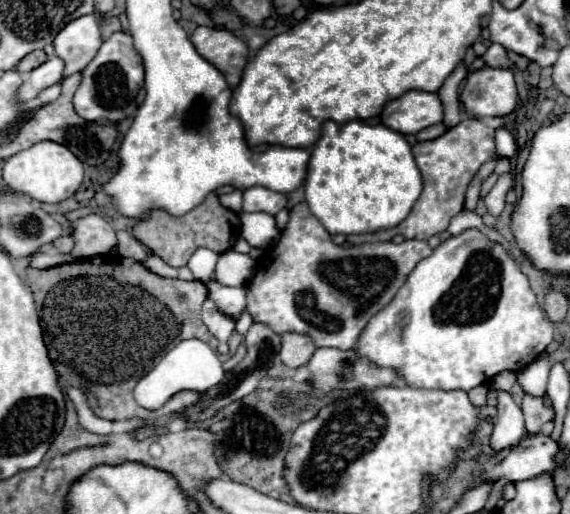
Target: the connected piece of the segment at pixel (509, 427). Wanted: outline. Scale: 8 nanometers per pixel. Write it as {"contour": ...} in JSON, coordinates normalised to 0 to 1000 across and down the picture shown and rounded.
{"contour":[[[870,761],[874,776],[874,807],[867,815],[867,839],[860,862],[870,877],[898,870],[919,846],[919,811],[916,796],[905,792],[902,776],[891,761]]]}

